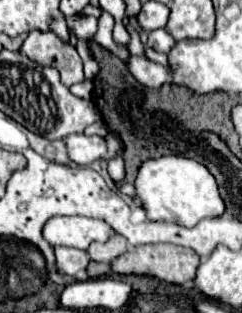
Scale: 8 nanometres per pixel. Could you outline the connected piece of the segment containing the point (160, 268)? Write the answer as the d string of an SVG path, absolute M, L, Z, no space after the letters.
M175 244L135 246L111 264L117 274L145 274L171 284L191 282L197 266L197 252Z

